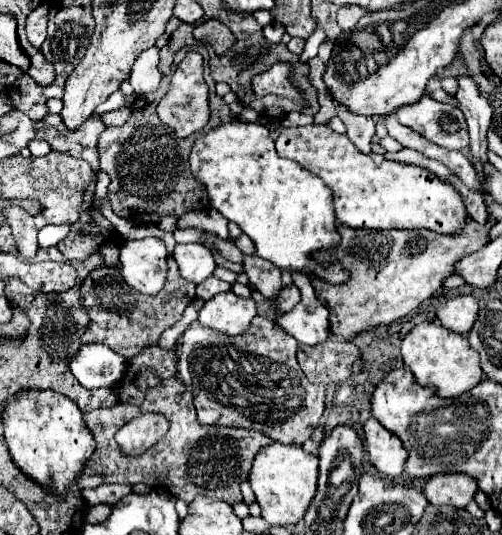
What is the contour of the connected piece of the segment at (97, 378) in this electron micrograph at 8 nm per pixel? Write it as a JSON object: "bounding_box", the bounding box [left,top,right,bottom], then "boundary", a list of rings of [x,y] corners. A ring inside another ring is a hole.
{"bounding_box":[70,344,126,388],"boundary":[[[84,344],[82,352],[70,358],[70,370],[84,388],[114,388],[126,372],[126,358],[106,344]]]}

